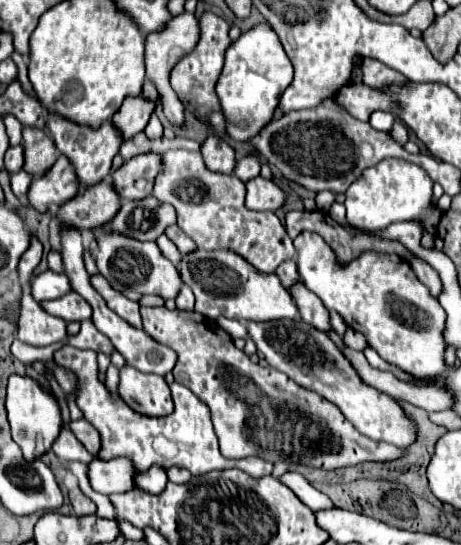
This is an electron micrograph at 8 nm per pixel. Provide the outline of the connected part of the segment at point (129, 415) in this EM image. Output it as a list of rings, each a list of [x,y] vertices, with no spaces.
[[[63,345],[55,355],[55,365],[75,373],[77,385],[77,407],[83,411],[83,417],[99,431],[101,435],[101,449],[99,459],[115,459],[115,457],[127,457],[133,461],[133,467],[137,473],[147,471],[151,465],[159,465],[163,469],[169,467],[181,467],[187,469],[191,475],[203,475],[213,469],[243,469],[255,479],[261,479],[265,475],[271,475],[273,463],[265,461],[261,457],[247,457],[247,459],[227,459],[219,453],[217,437],[213,431],[209,407],[185,385],[173,383],[171,395],[175,403],[175,411],[171,415],[165,415],[161,419],[153,419],[147,415],[141,415],[133,411],[119,395],[109,393],[103,381],[97,379],[97,355],[89,349],[77,349],[71,345]]]

